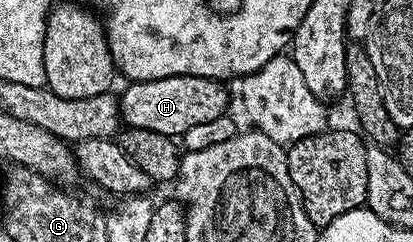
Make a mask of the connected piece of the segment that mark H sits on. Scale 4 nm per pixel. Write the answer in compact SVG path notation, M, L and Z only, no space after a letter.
M175 75L165 79L155 79L138 83L135 81L127 84L128 88L122 92L122 119L128 127L137 127L143 131L153 131L173 137L183 137L186 129L194 129L194 125L202 125L206 121L214 121L222 117L229 110L228 91L219 79L194 77L193 75Z

